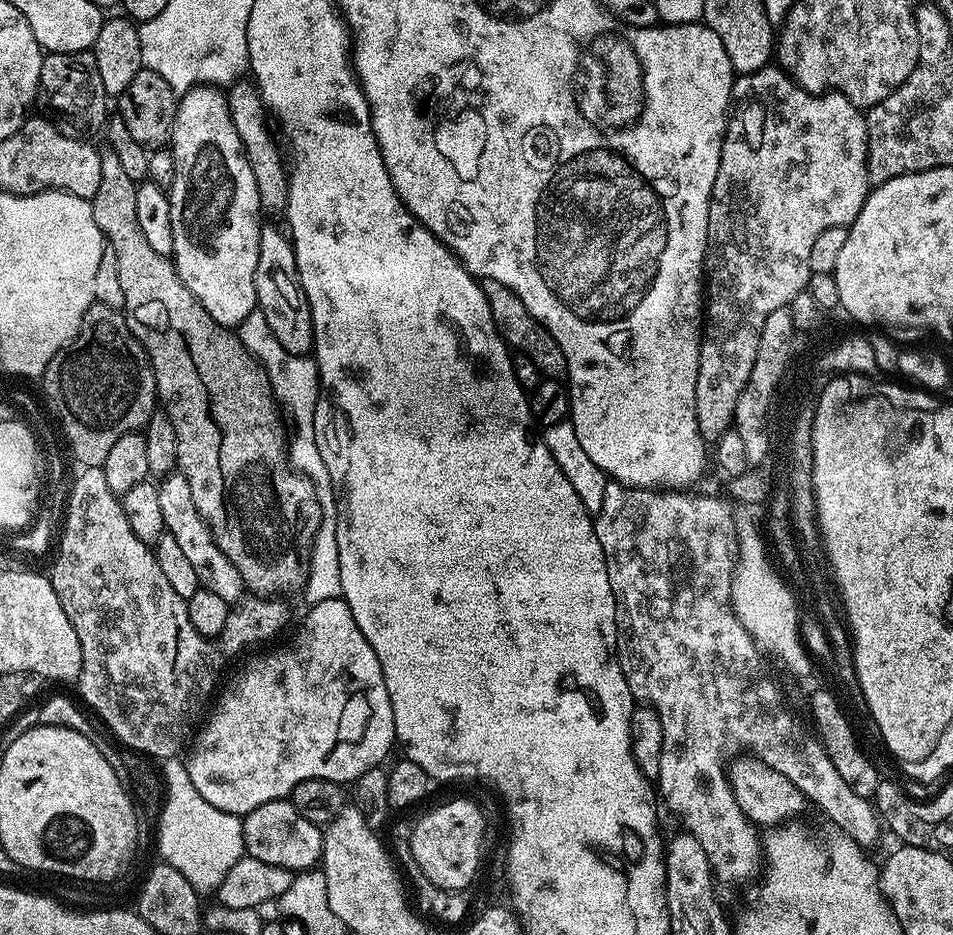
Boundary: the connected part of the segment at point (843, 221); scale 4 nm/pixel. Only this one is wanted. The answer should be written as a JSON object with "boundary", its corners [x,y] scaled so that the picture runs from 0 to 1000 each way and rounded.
{"boundary":[[[817,71],[796,73],[793,77],[782,77],[771,82],[768,92],[768,110],[764,120],[764,136],[760,139],[760,151],[756,157],[753,186],[747,196],[747,216],[743,219],[743,268],[741,271],[741,341],[737,347],[735,360],[735,386],[732,404],[728,417],[728,434],[732,447],[735,466],[741,473],[750,473],[769,457],[772,435],[779,417],[785,411],[795,383],[795,370],[800,349],[812,332],[825,329],[839,312],[845,311],[850,289],[850,263],[858,256],[863,246],[875,242],[892,242],[900,233],[905,220],[911,214],[913,194],[911,190],[911,129],[903,117],[896,114],[882,98],[857,101],[839,94]]]}

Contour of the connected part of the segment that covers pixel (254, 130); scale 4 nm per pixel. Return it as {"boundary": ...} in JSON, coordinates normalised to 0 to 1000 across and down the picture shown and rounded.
{"boundary":[[[253,83],[238,95],[239,117],[241,126],[246,130],[246,139],[250,139],[250,148],[256,157],[258,173],[262,173],[262,182],[267,185],[267,195],[271,199],[271,212],[274,224],[278,228],[301,228],[302,225],[302,195],[304,191],[303,181],[298,181],[298,173],[294,169],[294,160],[285,151],[281,142],[281,135],[277,130],[279,112],[273,103],[273,95],[263,84]]]}

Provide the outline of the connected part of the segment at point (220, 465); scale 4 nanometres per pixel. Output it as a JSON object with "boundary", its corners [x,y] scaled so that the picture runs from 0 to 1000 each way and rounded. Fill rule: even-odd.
{"boundary":[[[109,160],[105,163],[105,172],[107,173],[107,195],[103,195],[103,207],[99,207],[94,215],[99,237],[103,237],[103,246],[107,246],[112,264],[118,265],[120,273],[124,276],[124,297],[128,301],[129,333],[133,338],[134,352],[139,354],[141,361],[155,379],[155,387],[159,391],[159,399],[164,405],[164,422],[177,451],[183,456],[183,464],[187,464],[188,508],[193,509],[195,516],[199,516],[199,528],[204,528],[204,541],[208,541],[208,550],[212,550],[220,571],[227,576],[229,588],[233,588],[233,593],[237,593],[237,597],[241,597],[241,601],[246,601],[250,614],[254,614],[256,628],[265,639],[301,640],[300,637],[305,633],[318,634],[319,625],[322,624],[323,615],[326,614],[327,586],[331,584],[332,572],[336,567],[340,544],[326,510],[312,507],[304,495],[304,488],[300,482],[300,468],[298,473],[298,453],[294,450],[295,437],[288,427],[277,393],[273,390],[268,381],[260,378],[258,370],[254,370],[251,358],[244,352],[227,347],[225,340],[220,340],[220,336],[216,336],[212,323],[208,323],[208,319],[204,319],[204,314],[199,314],[199,310],[185,292],[185,284],[179,277],[170,272],[162,272],[162,266],[157,264],[145,240],[142,211],[145,197],[137,194],[135,187],[128,182],[128,176],[124,173],[124,166],[120,161]]]}

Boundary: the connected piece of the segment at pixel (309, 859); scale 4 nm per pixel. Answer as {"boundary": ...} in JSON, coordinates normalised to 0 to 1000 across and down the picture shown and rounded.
{"boundary":[[[305,855],[279,858],[255,874],[256,910],[283,926],[296,926],[307,935],[327,930],[337,923],[340,895],[333,882],[321,879],[313,866],[308,866]]]}

